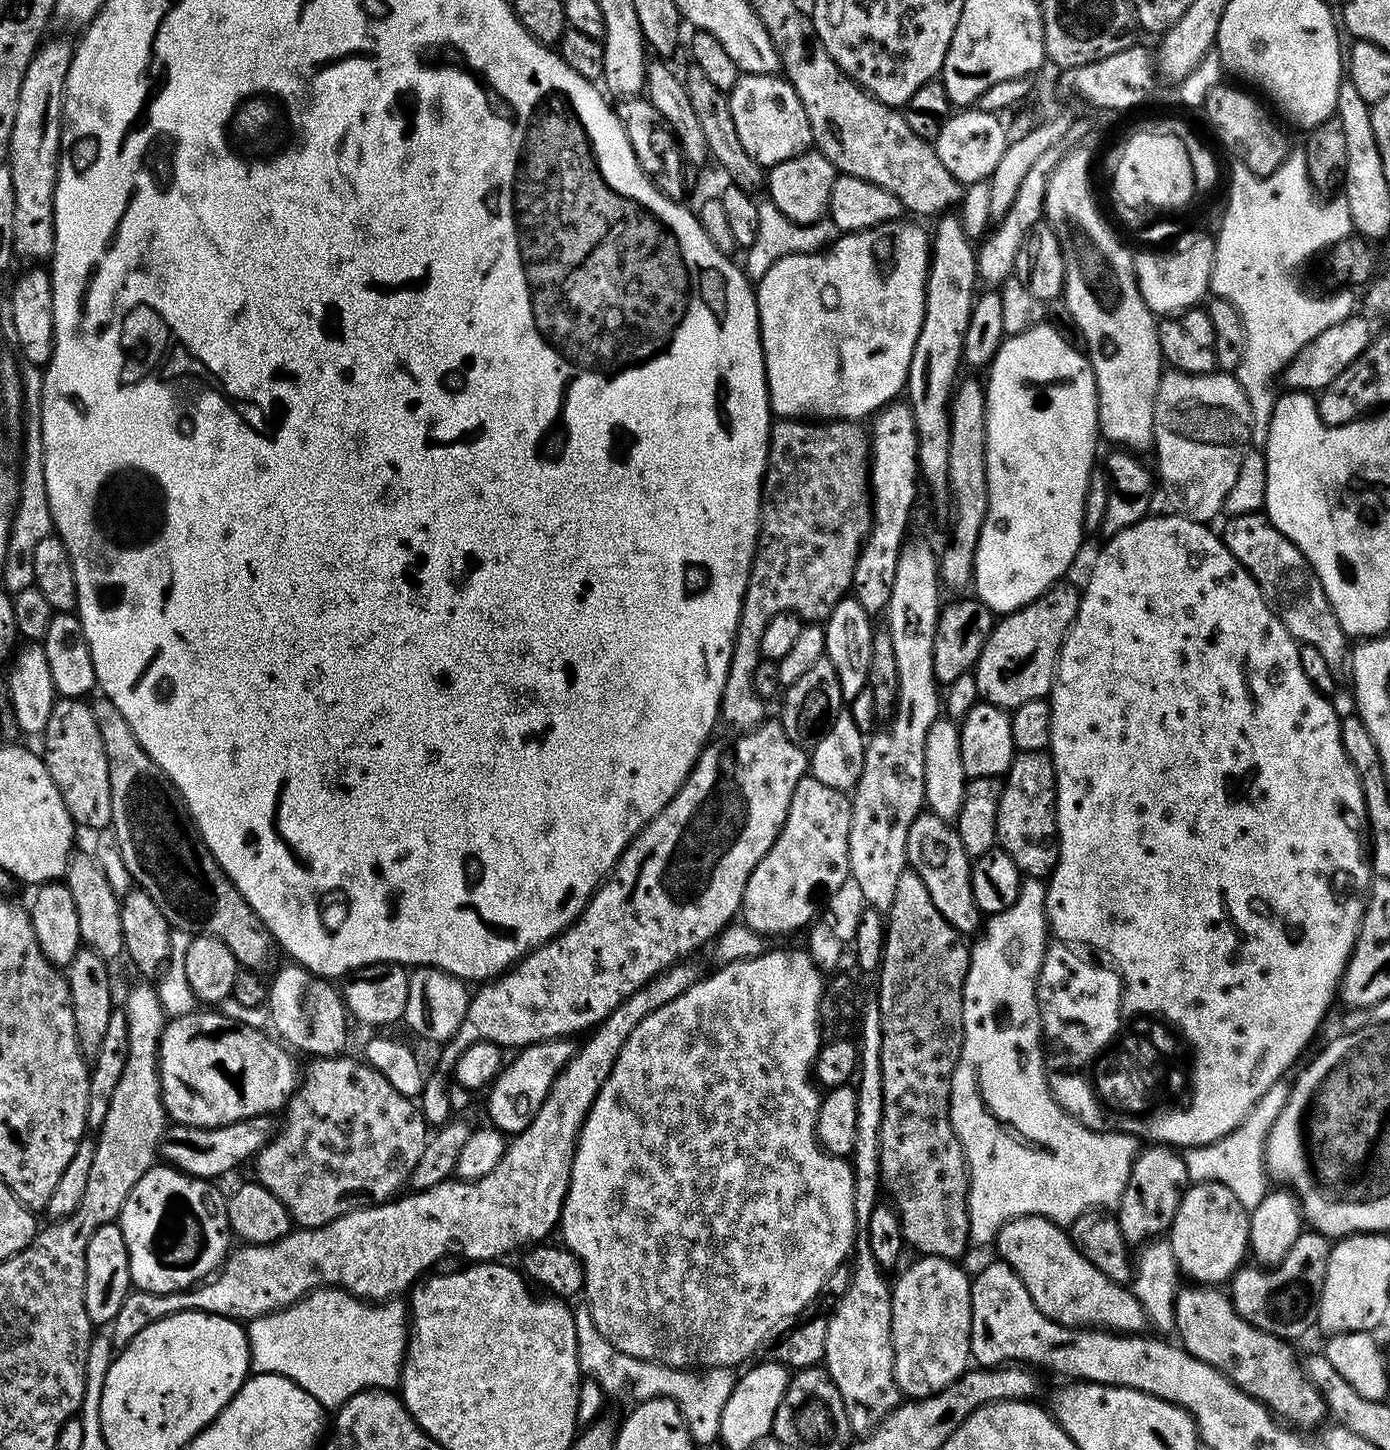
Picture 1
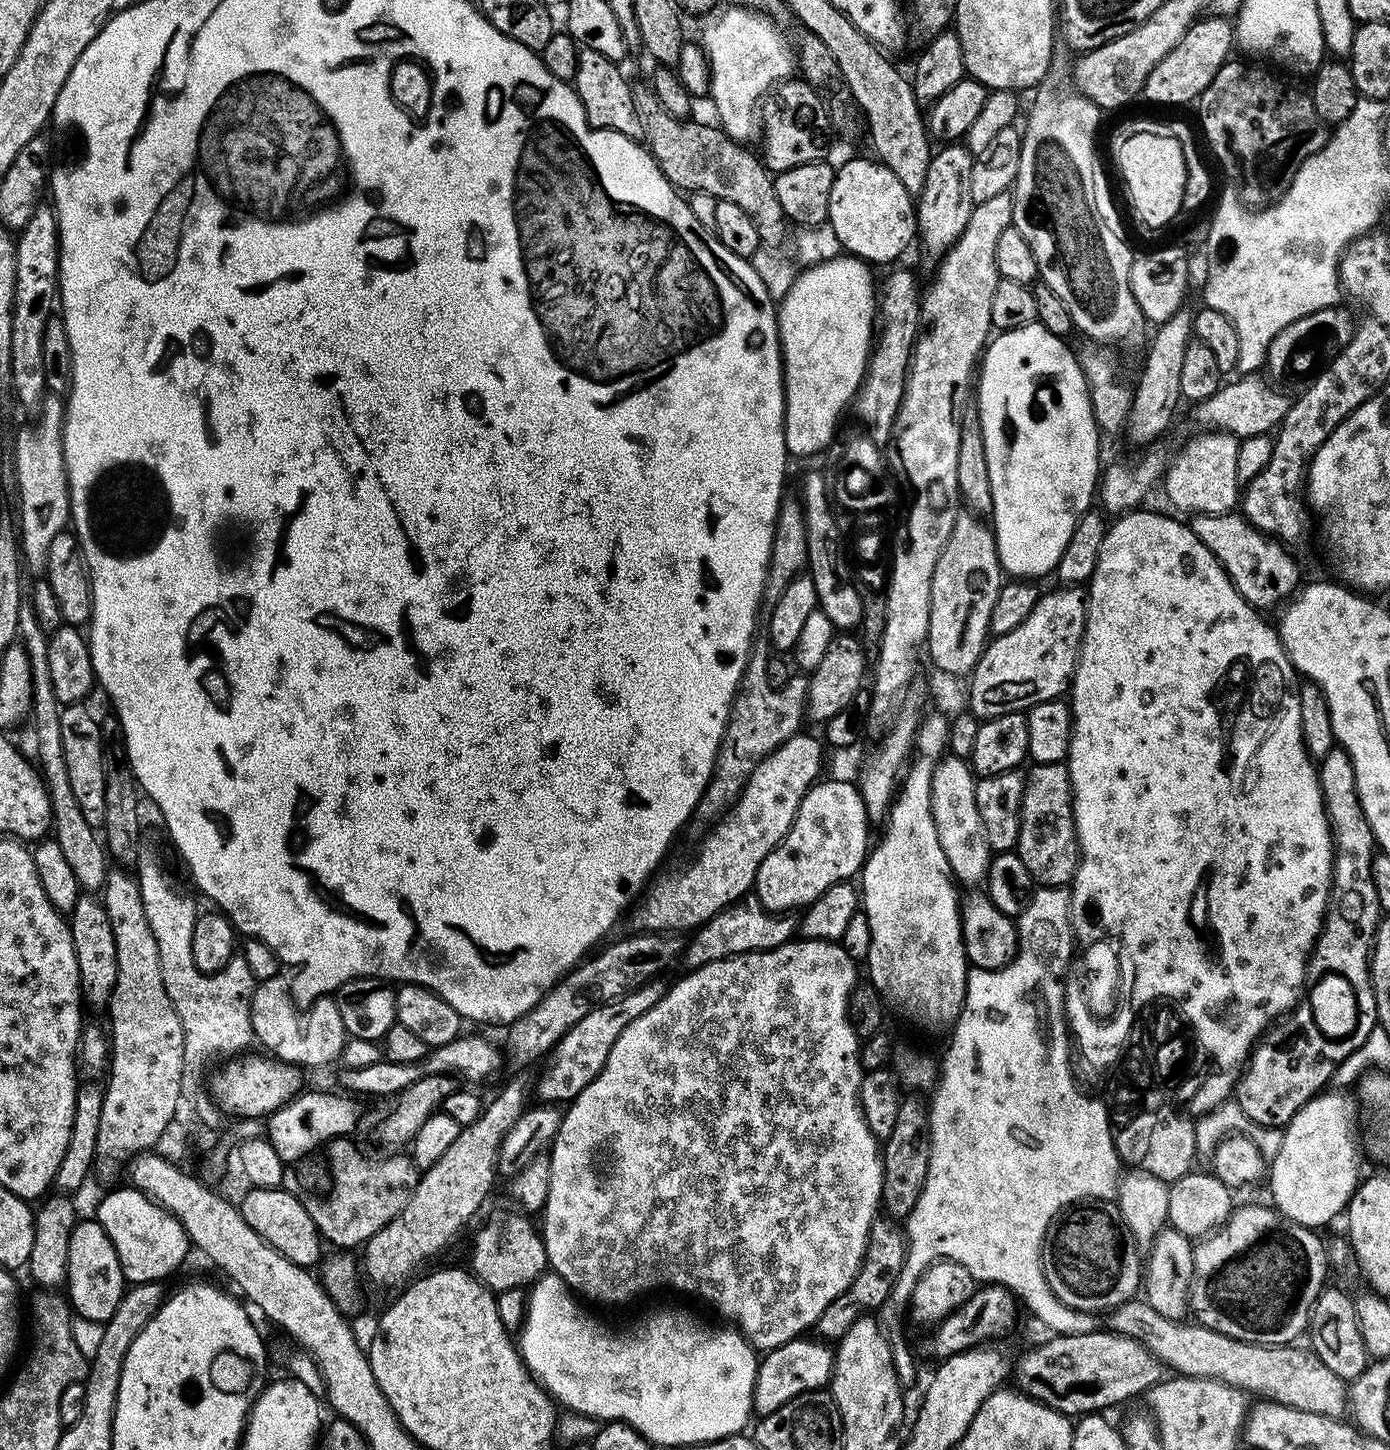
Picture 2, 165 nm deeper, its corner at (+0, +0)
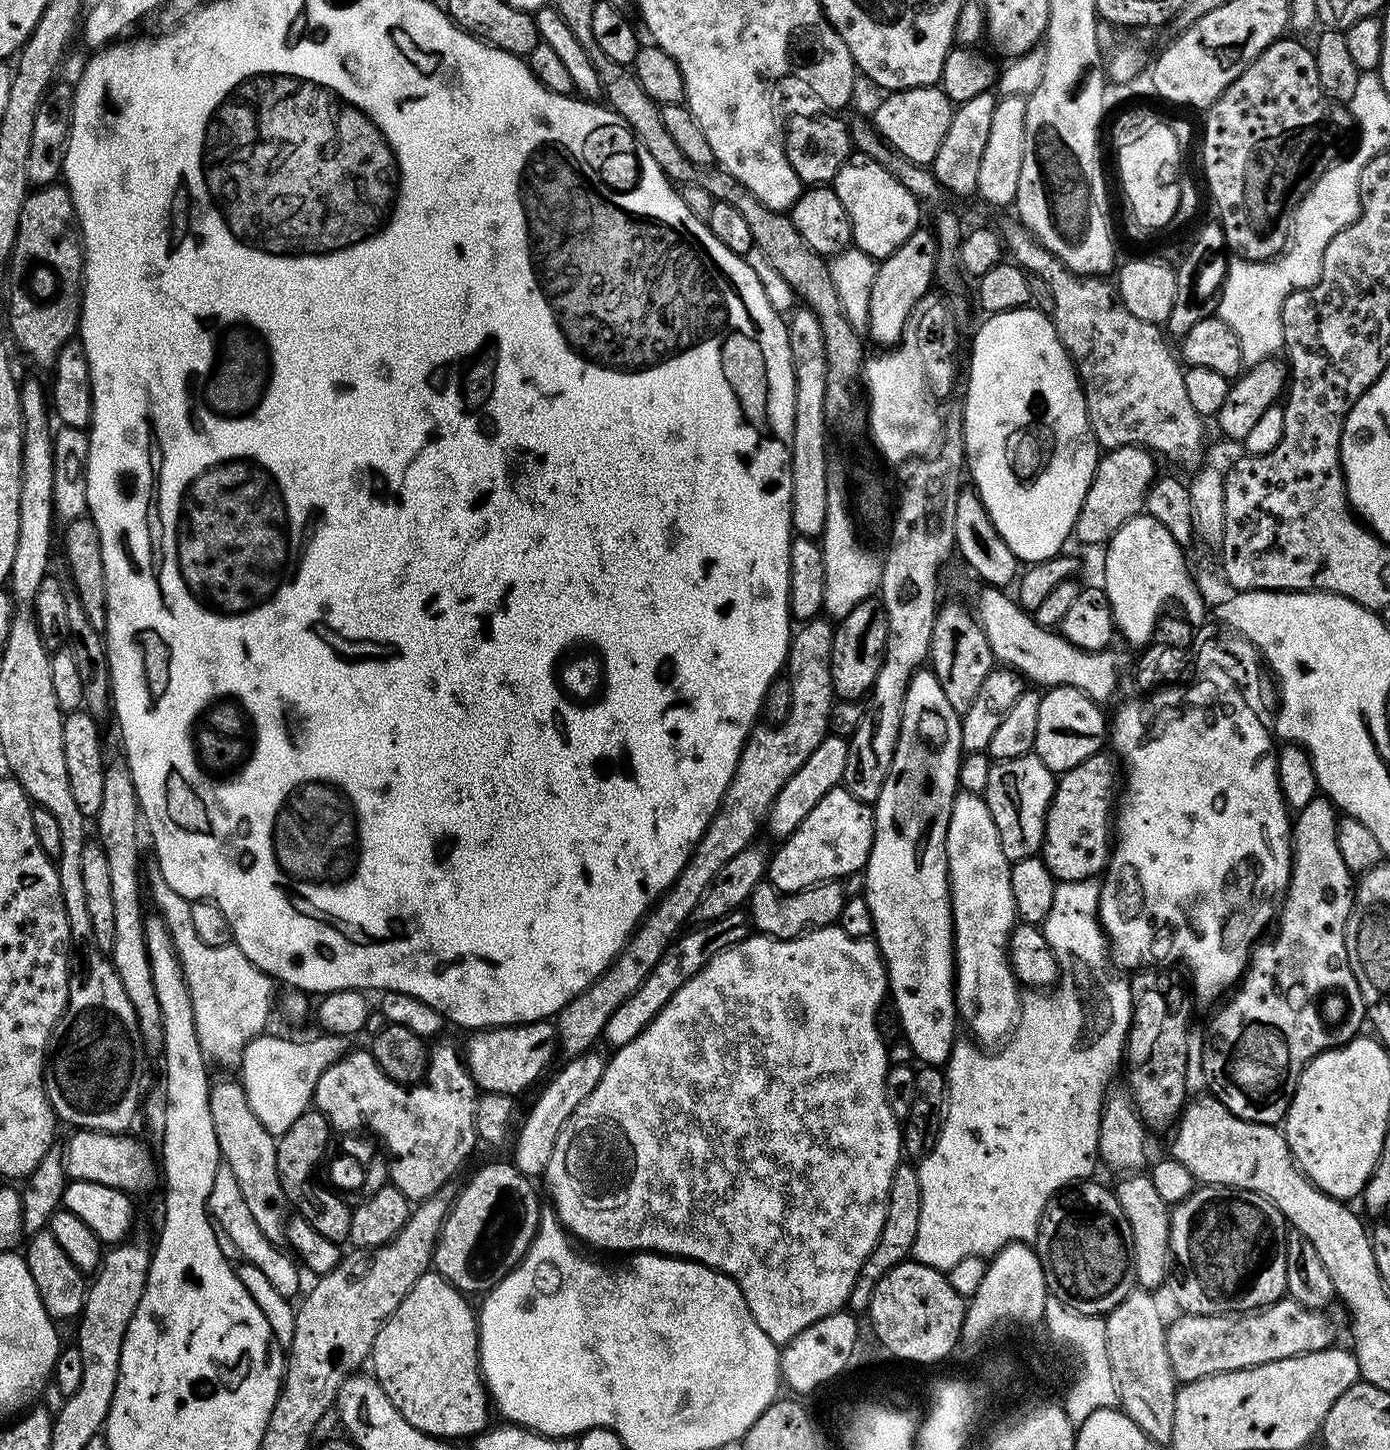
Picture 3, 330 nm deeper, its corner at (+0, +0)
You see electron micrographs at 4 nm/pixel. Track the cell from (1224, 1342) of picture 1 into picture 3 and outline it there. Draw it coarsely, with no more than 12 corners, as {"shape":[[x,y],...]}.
{"shape":[[1148,1174],[1114,1191],[1130,1222],[1141,1289],[1168,1278],[1170,1206]]}

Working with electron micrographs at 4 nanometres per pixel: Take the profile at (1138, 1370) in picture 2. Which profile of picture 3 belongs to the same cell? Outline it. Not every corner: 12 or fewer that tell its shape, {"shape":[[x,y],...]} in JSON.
{"shape":[[1319,1308],[1177,1315],[1165,1346],[1181,1385],[1333,1347]]}

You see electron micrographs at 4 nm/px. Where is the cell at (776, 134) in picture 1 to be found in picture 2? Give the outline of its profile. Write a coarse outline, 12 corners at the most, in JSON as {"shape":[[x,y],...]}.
{"shape":[[789,78],[762,101],[762,159],[785,172],[825,159],[821,93]]}

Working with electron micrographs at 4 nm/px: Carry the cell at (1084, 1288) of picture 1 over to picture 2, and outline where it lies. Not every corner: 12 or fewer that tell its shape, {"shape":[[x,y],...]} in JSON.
{"shape":[[1143,1299],[1111,1331],[1173,1373],[1343,1417],[1350,1388],[1307,1347],[1162,1318]]}

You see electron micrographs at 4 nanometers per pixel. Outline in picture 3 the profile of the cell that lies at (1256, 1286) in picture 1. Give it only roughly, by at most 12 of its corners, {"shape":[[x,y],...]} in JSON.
{"shape":[[1200,1186],[1170,1212],[1166,1289],[1190,1316],[1285,1299],[1290,1225]]}

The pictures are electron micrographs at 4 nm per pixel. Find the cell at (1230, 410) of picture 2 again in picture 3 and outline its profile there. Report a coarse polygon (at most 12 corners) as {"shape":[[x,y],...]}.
{"shape":[[1146,448],[1105,451],[1075,539],[1103,545],[1158,476]]}

